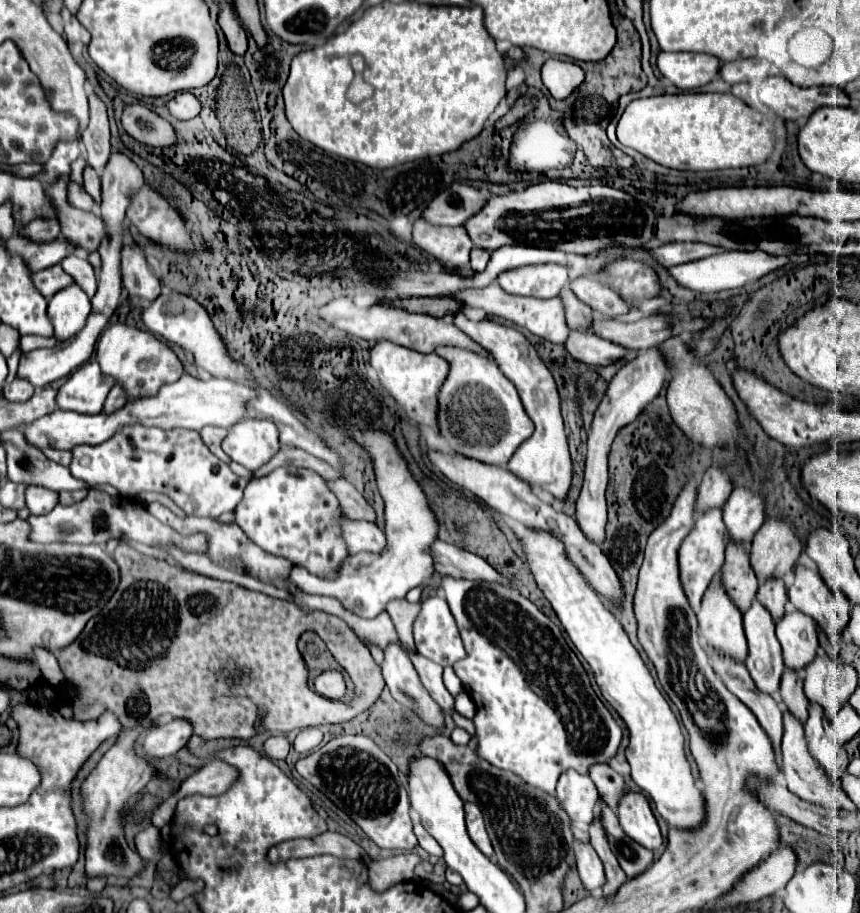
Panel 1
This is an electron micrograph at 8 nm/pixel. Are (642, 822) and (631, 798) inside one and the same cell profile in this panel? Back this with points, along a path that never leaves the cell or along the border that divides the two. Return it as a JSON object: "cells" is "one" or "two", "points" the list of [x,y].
{"cells":"one","points":[[639,810]]}

